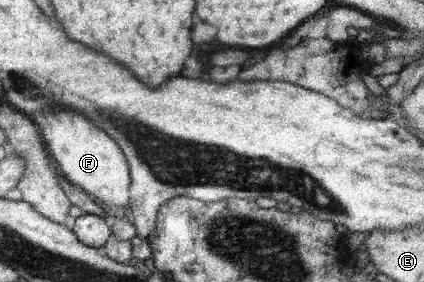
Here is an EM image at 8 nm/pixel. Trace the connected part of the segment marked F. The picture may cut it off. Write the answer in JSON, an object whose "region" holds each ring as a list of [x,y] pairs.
{"region":[[[51,110],[36,113],[37,123],[44,138],[44,144],[58,163],[58,171],[74,185],[78,184],[95,198],[102,207],[129,206],[131,192],[131,171],[123,151],[113,142],[112,137],[91,124],[81,114],[63,114],[67,110]]]}

